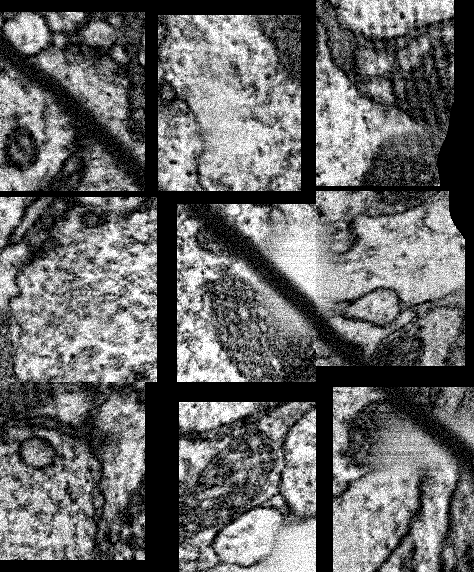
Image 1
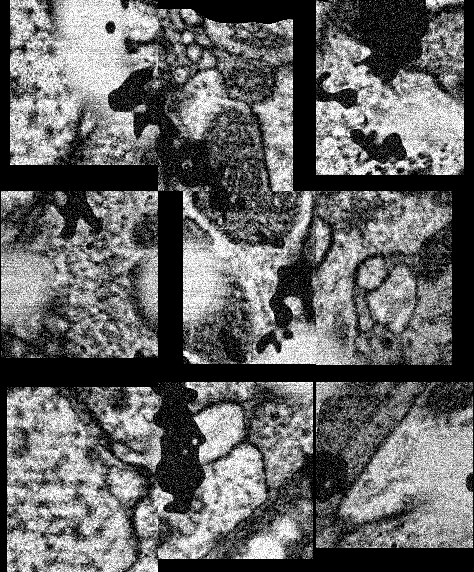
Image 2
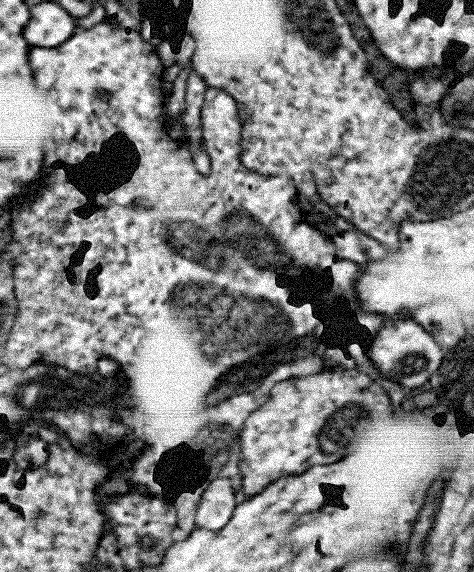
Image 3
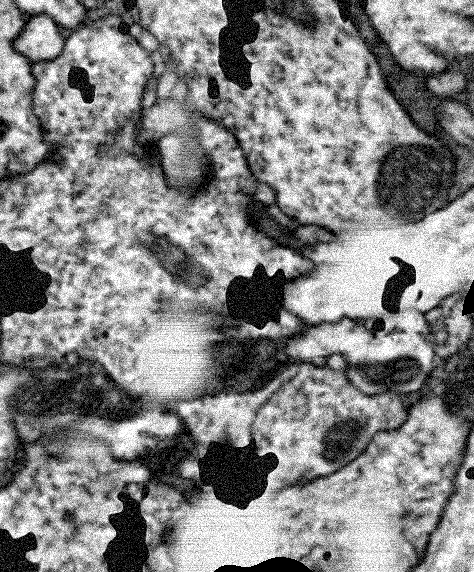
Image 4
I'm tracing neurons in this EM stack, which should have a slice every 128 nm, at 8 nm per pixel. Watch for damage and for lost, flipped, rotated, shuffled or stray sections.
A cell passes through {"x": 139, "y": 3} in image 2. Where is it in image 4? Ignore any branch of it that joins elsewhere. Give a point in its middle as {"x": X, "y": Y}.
{"x": 41, "y": 41}

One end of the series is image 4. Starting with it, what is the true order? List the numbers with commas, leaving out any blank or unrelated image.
4, 3, 1, 2

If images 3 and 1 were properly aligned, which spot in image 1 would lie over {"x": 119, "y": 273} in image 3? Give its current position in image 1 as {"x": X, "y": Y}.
{"x": 143, "y": 270}

